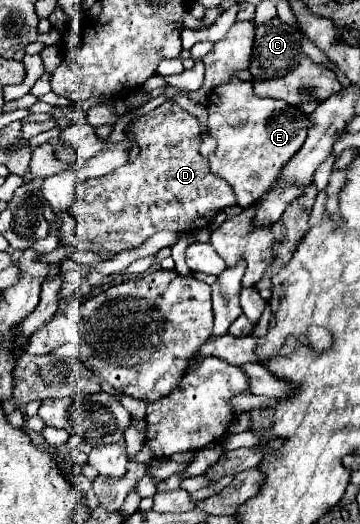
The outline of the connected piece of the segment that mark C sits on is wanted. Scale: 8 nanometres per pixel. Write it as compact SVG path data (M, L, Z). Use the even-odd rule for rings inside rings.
M278 17L272 19L268 25L262 25L262 27L256 29L256 41L254 41L250 73L252 73L254 93L258 97L282 99L292 107L302 105L300 111L306 113L306 115L310 115L316 109L316 105L320 105L320 101L324 101L324 97L336 95L342 89L342 85L338 83L334 73L330 73L322 65L316 65L314 61L310 61L302 53L300 33L290 25L284 25ZM302 89L308 89L316 97L316 101L304 101L302 95L300 95Z

